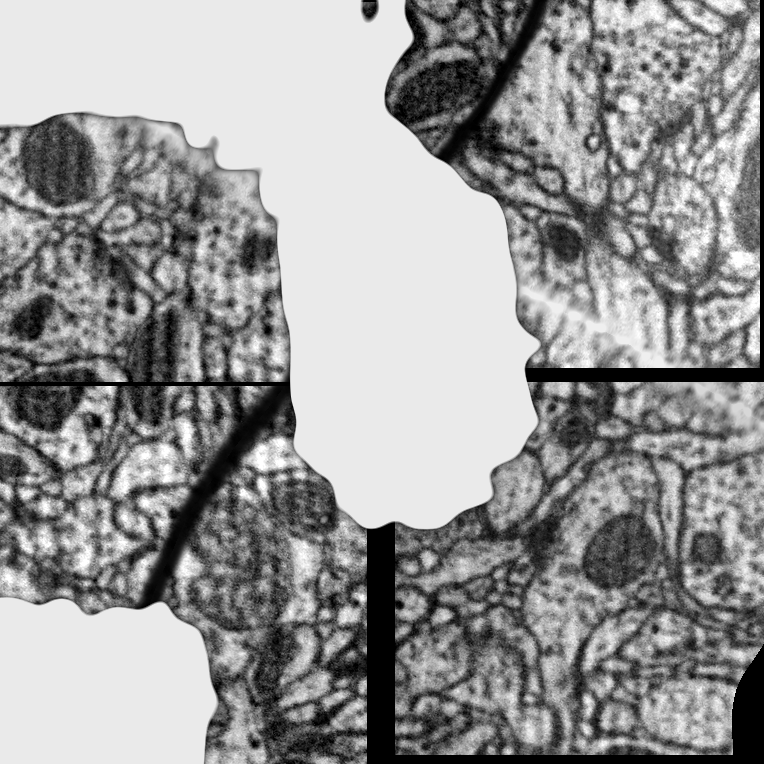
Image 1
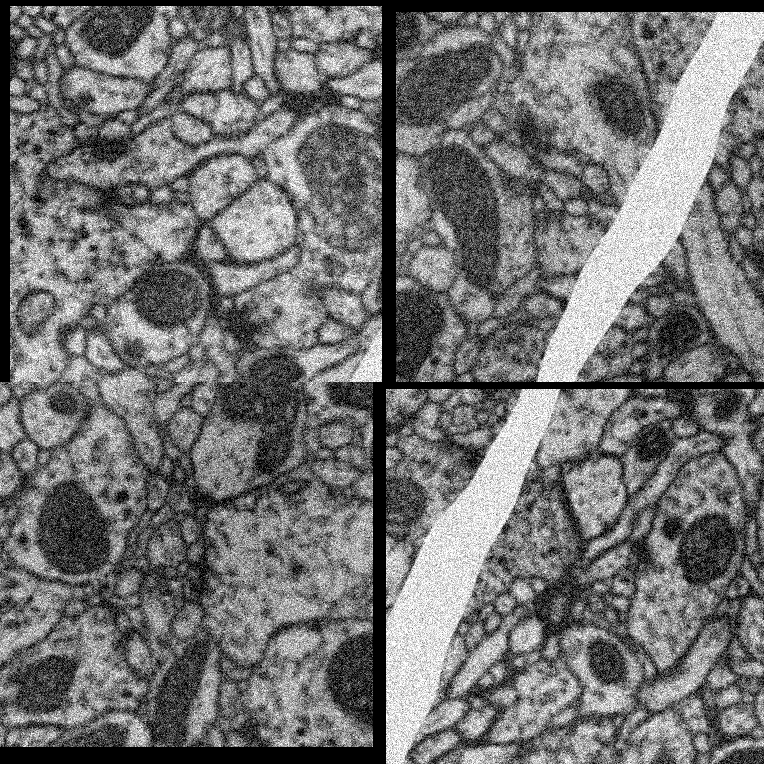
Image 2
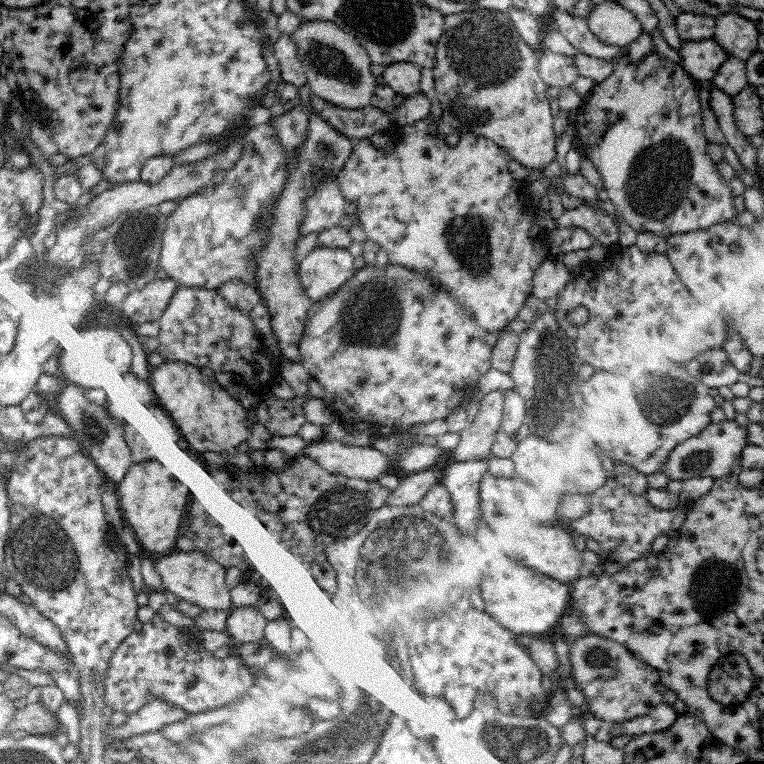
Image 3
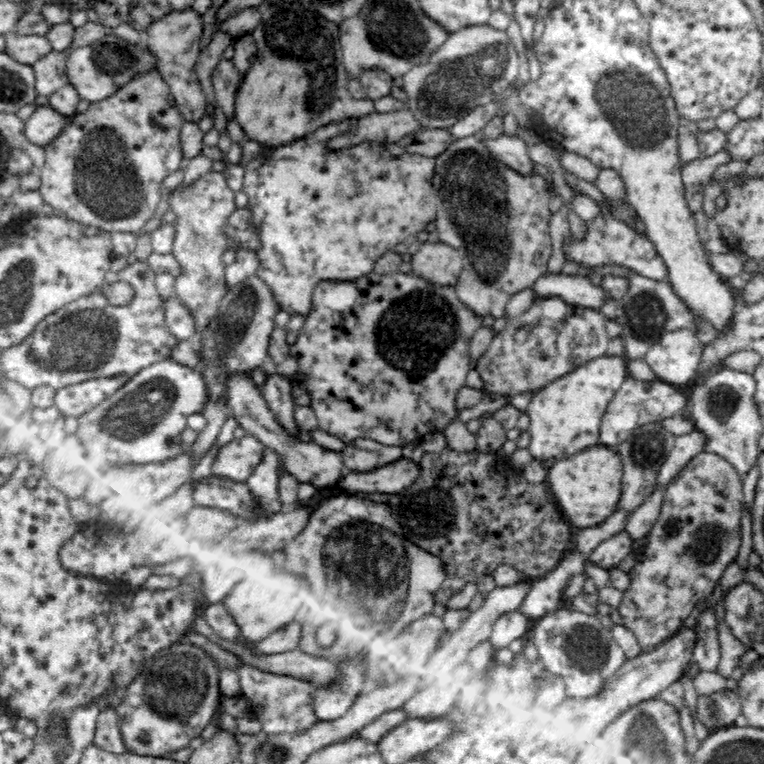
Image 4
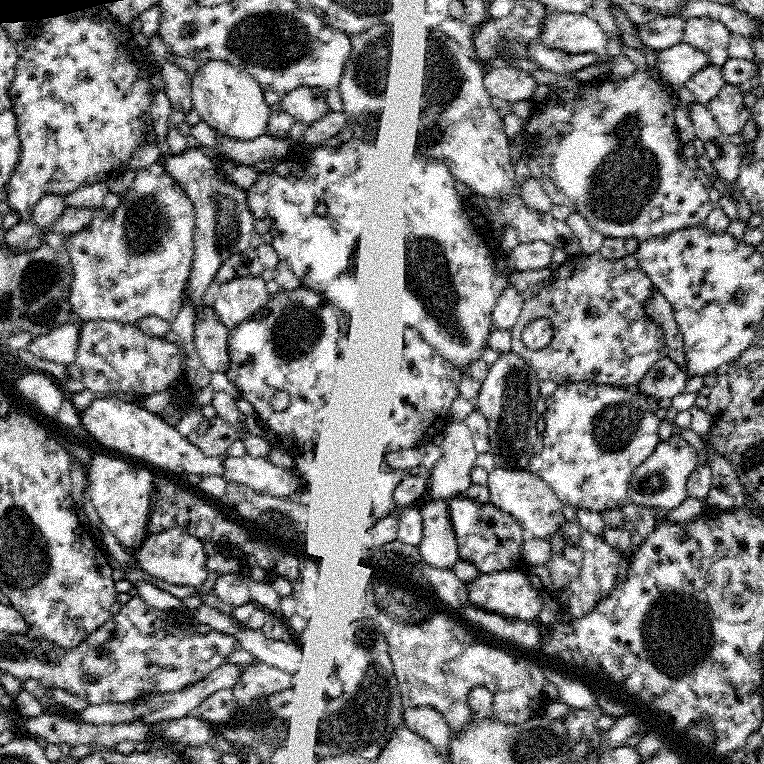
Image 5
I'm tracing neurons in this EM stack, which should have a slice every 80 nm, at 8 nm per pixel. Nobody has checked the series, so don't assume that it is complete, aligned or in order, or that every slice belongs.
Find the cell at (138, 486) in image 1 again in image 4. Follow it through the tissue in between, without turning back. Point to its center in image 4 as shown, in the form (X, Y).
(236, 460)

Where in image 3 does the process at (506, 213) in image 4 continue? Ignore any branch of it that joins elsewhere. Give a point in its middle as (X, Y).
(324, 153)

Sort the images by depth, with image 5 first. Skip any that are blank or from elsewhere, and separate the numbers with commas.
5, 3, 1, 2, 4

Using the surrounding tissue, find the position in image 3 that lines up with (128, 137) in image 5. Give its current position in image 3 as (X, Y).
(239, 99)

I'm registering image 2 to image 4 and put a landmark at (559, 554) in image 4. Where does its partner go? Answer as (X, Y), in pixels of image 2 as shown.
(571, 563)

